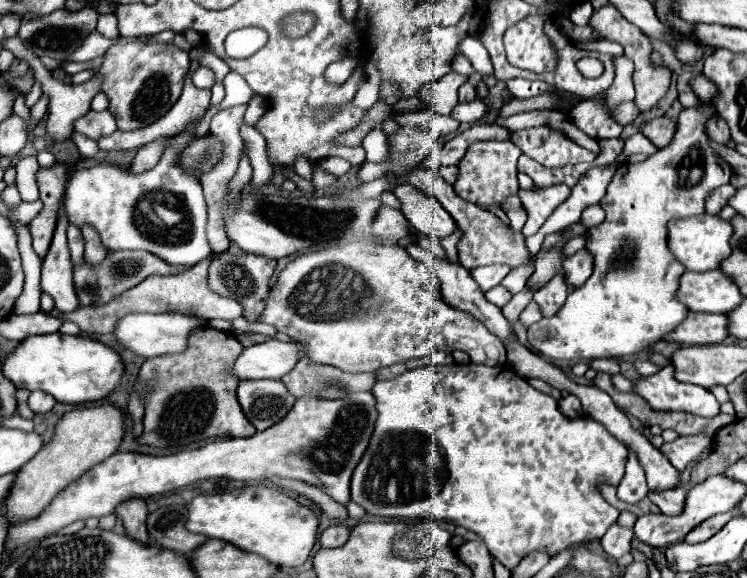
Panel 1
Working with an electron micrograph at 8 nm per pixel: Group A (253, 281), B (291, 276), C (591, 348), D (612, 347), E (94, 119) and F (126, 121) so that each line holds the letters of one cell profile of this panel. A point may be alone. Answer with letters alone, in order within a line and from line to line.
A
B
C D
E
F

